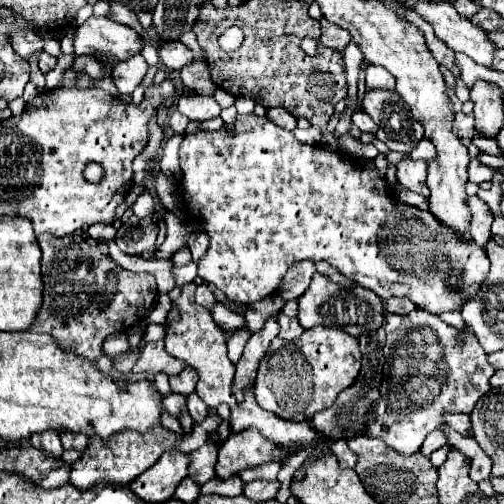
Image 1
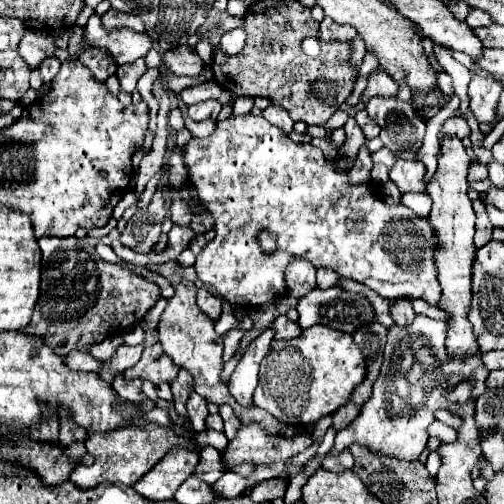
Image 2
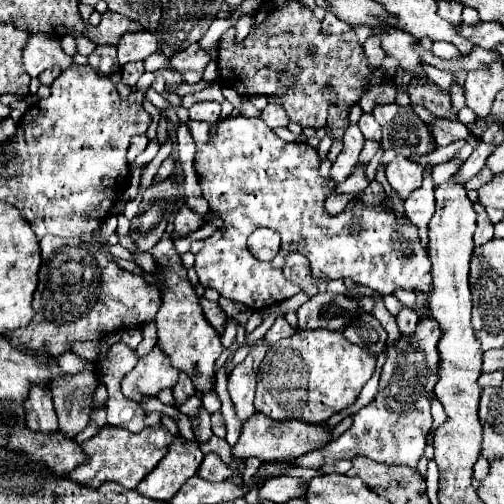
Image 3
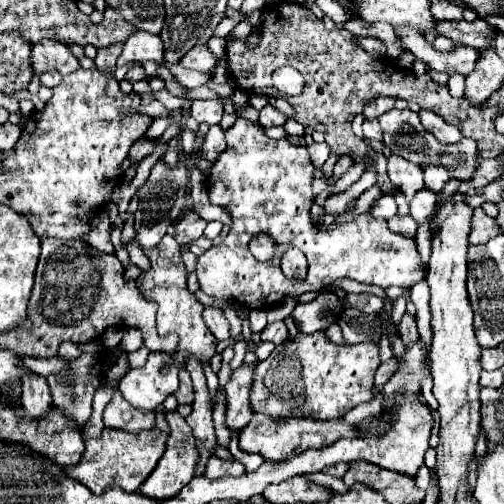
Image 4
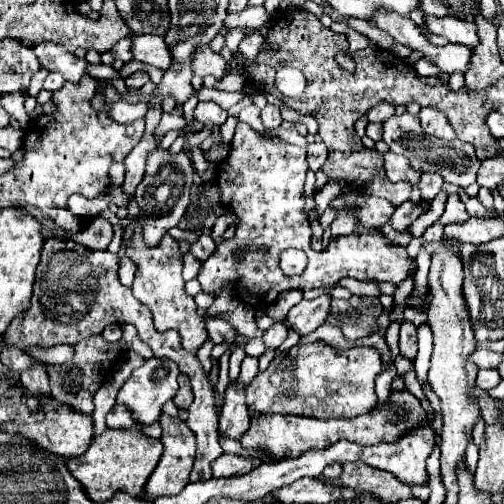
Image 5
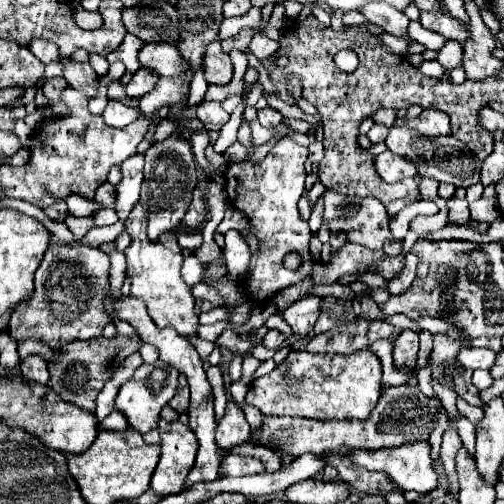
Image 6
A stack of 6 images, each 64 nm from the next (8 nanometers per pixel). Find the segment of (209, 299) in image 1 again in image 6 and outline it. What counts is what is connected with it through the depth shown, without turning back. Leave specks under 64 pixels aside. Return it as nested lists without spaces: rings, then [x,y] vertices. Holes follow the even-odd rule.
[[[230,328],[222,332],[222,336],[216,340],[216,346],[226,346],[234,354],[248,354],[254,348],[256,342],[246,342],[242,336],[232,332]]]

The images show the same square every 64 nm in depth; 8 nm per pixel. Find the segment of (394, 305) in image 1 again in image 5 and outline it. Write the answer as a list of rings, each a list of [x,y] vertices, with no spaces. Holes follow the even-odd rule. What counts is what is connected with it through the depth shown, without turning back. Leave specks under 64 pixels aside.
[[[404,322],[400,326],[400,356],[408,358],[410,362],[416,358],[416,326],[410,322]]]

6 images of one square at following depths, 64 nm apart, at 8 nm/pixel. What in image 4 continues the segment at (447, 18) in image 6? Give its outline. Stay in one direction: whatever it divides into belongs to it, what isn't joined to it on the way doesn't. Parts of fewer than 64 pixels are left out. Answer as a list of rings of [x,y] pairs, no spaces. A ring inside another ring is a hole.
[[[476,18],[474,22],[466,20],[436,20],[436,34],[450,38],[452,42],[460,42],[464,46],[472,48],[486,48],[492,38],[496,38],[496,30],[482,18]]]

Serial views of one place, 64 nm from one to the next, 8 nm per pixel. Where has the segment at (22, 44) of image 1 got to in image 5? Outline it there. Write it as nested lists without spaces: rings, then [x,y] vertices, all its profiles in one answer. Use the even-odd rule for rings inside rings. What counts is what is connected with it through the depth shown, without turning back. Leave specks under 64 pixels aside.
[[[44,42],[44,44],[36,44],[34,52],[42,64],[44,70],[50,72],[60,72],[66,80],[82,80],[88,72],[88,62],[86,60],[78,60],[74,54],[70,54],[64,46],[60,44],[52,44],[52,42]]]

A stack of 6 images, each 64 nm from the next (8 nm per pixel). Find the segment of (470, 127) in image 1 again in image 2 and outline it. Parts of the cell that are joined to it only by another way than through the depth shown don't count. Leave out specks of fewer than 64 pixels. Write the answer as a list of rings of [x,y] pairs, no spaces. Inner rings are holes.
[[[452,116],[452,118],[448,118],[448,122],[446,122],[446,136],[452,136],[452,138],[466,138],[470,134],[470,128],[468,128],[468,124],[466,124],[466,120],[464,118],[460,118],[460,116]]]

